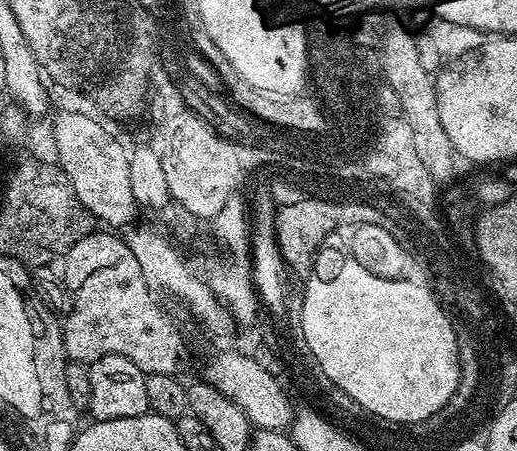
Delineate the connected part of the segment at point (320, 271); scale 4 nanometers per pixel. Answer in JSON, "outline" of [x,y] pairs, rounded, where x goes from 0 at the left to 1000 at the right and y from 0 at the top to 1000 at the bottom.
{"outline":[[[623,545],[607,570],[605,599],[602,601],[602,625],[598,627],[598,654],[586,656],[584,698],[578,705],[582,718],[582,743],[590,749],[594,778],[609,783],[613,796],[629,805],[629,823],[644,831],[644,843],[660,849],[660,860],[679,869],[689,882],[700,885],[708,900],[739,911],[739,920],[764,925],[779,920],[785,929],[801,931],[816,916],[845,905],[849,889],[857,889],[865,863],[876,858],[880,836],[880,807],[876,807],[876,741],[865,738],[861,707],[851,701],[845,678],[830,663],[830,643],[814,636],[797,619],[750,619],[749,614],[725,614],[725,605],[710,605],[694,579],[675,563],[673,554],[652,548]]]}

